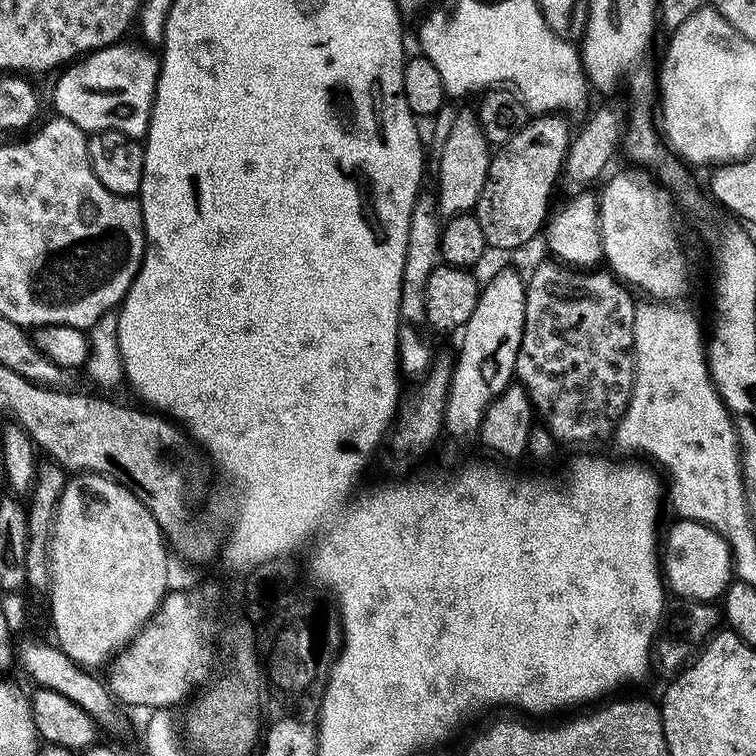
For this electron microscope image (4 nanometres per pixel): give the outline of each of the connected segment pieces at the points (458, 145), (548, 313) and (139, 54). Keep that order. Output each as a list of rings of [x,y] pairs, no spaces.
[[[475,111],[460,112],[452,120],[448,133],[444,136],[444,145],[440,148],[440,161],[436,164],[436,207],[441,217],[460,216],[464,212],[475,209],[478,198],[482,194],[482,186],[486,186],[486,174],[490,170],[490,162],[494,155],[486,134],[482,134],[482,126],[476,120]]]
[[[551,263],[538,265],[533,270],[532,277],[529,275],[526,280],[526,318],[524,319],[524,329],[522,330],[522,346],[518,346],[515,379],[526,390],[539,423],[547,427],[554,440],[561,445],[596,444],[599,440],[611,441],[617,424],[624,418],[624,412],[628,408],[628,399],[634,386],[636,361],[632,359],[632,347],[634,346],[634,314],[638,303],[637,297],[633,295],[624,281],[612,275],[611,271],[588,270],[583,274],[567,276],[564,273],[567,271],[559,263]]]
[[[140,42],[128,43],[100,48],[65,67],[59,73],[61,76],[57,78],[56,89],[52,92],[55,111],[88,134],[118,130],[127,136],[147,137],[160,62],[151,47]]]

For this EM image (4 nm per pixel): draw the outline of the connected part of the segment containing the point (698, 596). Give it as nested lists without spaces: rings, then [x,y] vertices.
[[[677,519],[675,523],[669,526],[668,537],[662,540],[662,576],[667,591],[681,596],[679,599],[684,602],[719,601],[734,580],[732,551],[726,538],[702,522]]]

